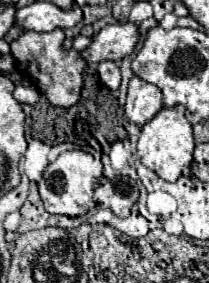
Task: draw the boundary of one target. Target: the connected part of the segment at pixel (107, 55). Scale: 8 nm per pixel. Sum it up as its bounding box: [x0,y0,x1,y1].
[82,21,138,63]

